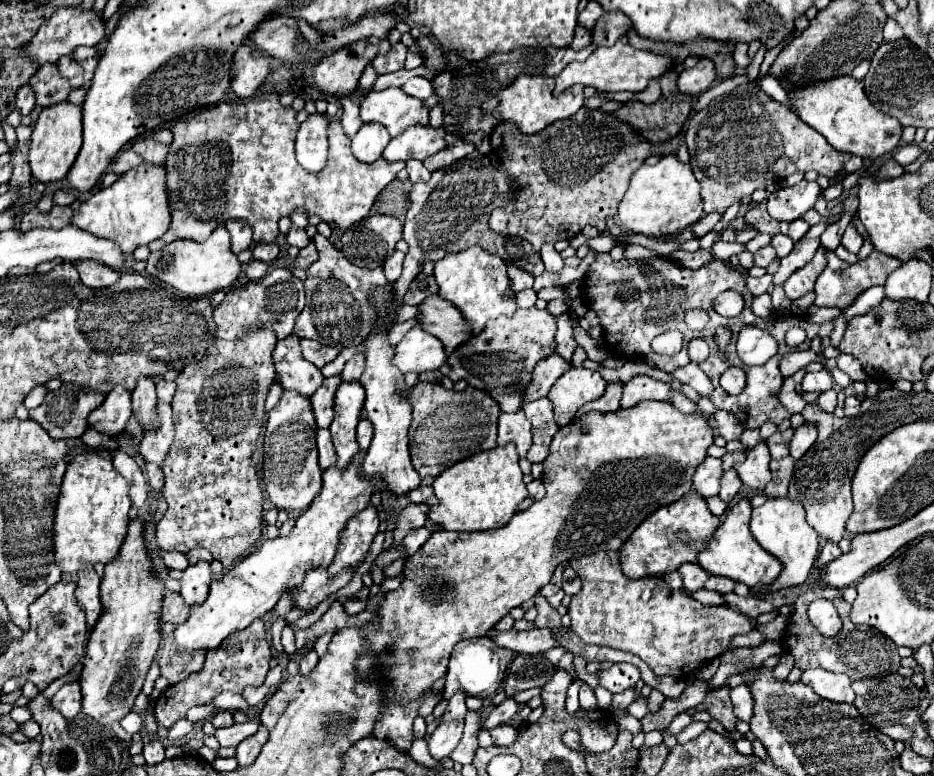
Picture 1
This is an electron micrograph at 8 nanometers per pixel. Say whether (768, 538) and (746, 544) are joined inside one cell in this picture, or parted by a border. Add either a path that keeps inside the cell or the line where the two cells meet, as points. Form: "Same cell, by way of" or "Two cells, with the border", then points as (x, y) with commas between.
Two cells, with the border (753, 509), (751, 512), (750, 531), (756, 538), (756, 541), (768, 553), (771, 553), (782, 562), (783, 571), (778, 577)

